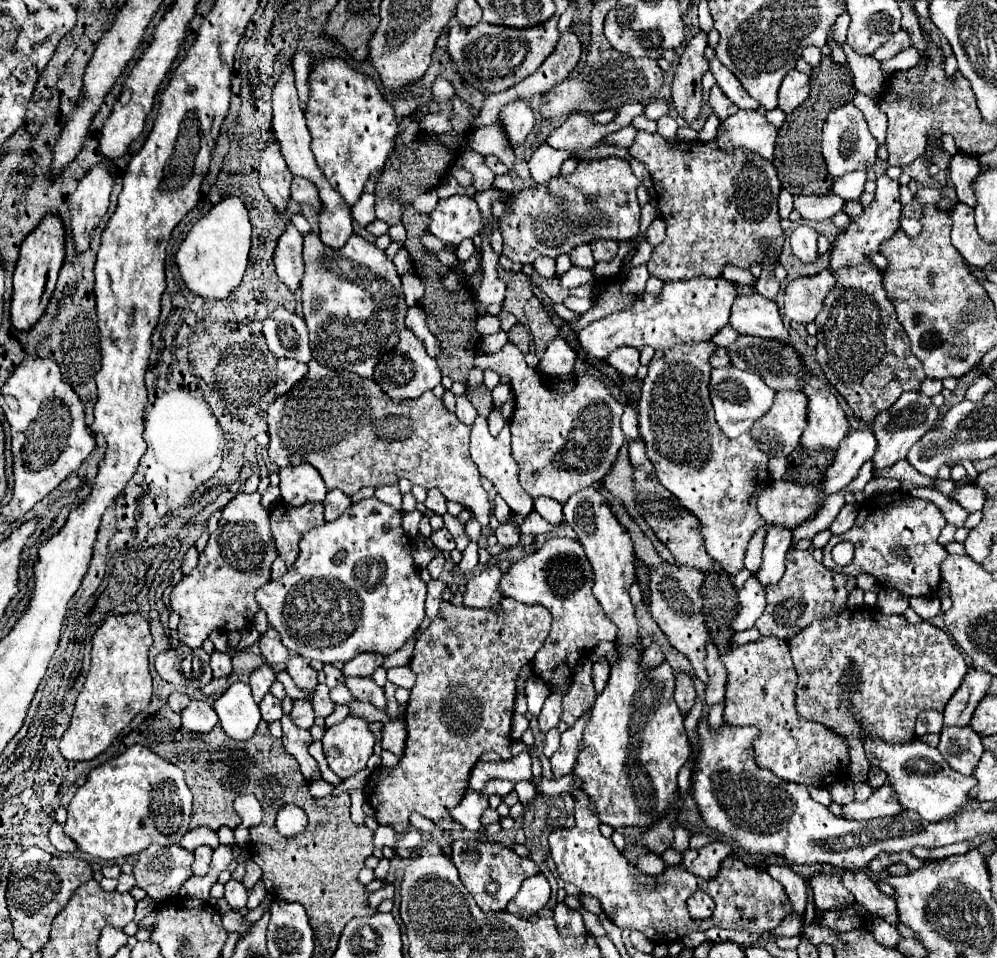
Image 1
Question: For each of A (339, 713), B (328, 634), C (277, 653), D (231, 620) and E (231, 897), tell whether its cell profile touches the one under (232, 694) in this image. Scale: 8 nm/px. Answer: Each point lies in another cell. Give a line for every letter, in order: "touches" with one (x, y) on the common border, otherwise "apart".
A: apart
B: apart
C: apart
D: apart
E: apart

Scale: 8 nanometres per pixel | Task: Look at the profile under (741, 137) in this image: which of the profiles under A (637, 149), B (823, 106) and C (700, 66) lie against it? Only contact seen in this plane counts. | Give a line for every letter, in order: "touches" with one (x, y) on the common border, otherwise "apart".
A: touches (741, 151)
B: touches (775, 144)
C: apart

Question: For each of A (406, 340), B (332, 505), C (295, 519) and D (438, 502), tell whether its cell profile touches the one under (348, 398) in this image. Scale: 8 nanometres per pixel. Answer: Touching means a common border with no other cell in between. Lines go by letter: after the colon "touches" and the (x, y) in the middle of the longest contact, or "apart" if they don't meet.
A: touches (397, 399)
B: touches (341, 491)
C: apart
D: touches (439, 491)

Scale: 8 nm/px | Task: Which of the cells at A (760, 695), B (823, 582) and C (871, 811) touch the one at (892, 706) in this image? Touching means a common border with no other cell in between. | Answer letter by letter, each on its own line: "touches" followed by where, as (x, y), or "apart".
A: touches (795, 697)
B: touches (814, 621)
C: apart

